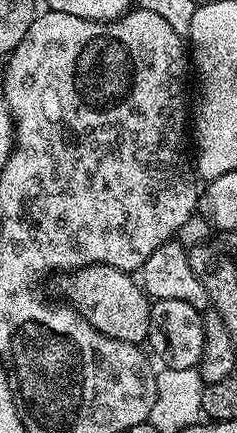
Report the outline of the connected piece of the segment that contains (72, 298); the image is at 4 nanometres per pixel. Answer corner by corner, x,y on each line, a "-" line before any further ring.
86,265
68,272
66,277
67,282
63,285
63,293
67,296
66,304
70,308
76,309
97,331
101,331
101,335
105,335
109,339
124,341
130,345
139,345
147,341
152,298
144,293
142,284
136,278
135,281
131,278
134,276
130,272
108,265

